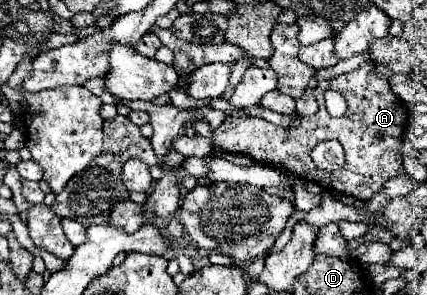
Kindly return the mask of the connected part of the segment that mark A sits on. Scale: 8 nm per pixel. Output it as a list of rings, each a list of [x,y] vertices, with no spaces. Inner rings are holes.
[[[366,60],[356,70],[342,74],[334,80],[324,80],[316,88],[316,100],[320,110],[314,116],[300,118],[300,126],[294,130],[284,130],[280,126],[274,126],[260,118],[232,118],[228,116],[218,130],[212,132],[212,136],[182,136],[176,138],[172,144],[172,150],[180,156],[208,156],[212,148],[228,150],[228,152],[240,152],[252,156],[258,164],[282,164],[282,168],[294,172],[302,180],[312,180],[328,190],[344,192],[348,196],[354,196],[358,200],[370,200],[386,180],[398,176],[404,172],[400,148],[408,130],[410,120],[410,108],[392,92],[390,78],[382,78],[376,74],[376,66]],[[326,90],[338,90],[348,100],[350,108],[344,116],[332,118],[326,110],[324,92]],[[324,140],[338,140],[344,146],[346,152],[346,164],[344,168],[336,172],[324,172],[314,166],[310,152],[318,142]]]

